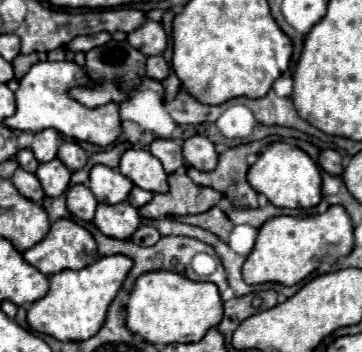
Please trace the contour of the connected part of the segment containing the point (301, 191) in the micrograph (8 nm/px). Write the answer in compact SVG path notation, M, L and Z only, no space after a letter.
M274 142L258 156L258 162L248 170L248 182L280 208L314 208L322 200L322 176L316 162L304 150L286 142Z

